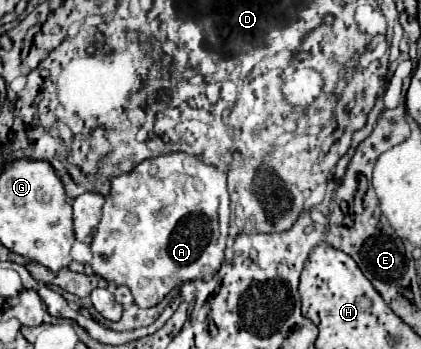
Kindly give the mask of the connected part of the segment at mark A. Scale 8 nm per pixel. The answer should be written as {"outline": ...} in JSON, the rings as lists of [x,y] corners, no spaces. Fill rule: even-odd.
{"outline":[[[188,153],[160,155],[156,159],[142,161],[130,173],[114,177],[112,179],[112,191],[106,197],[106,203],[104,203],[102,221],[100,221],[98,231],[94,235],[94,241],[92,241],[92,261],[90,261],[92,271],[98,277],[102,277],[104,281],[108,281],[108,285],[112,285],[112,287],[126,285],[132,291],[134,301],[136,301],[138,307],[154,307],[154,305],[158,305],[174,287],[178,287],[178,285],[182,285],[186,281],[196,281],[196,279],[208,281],[208,279],[212,279],[216,275],[216,271],[220,269],[222,261],[224,261],[224,247],[218,245],[218,237],[220,237],[220,213],[218,213],[218,209],[220,209],[220,203],[222,203],[222,195],[228,195],[228,191],[226,191],[226,175],[222,171],[218,171],[216,167],[212,167],[212,165],[202,163],[200,157],[194,157],[194,155],[188,155]]]}

